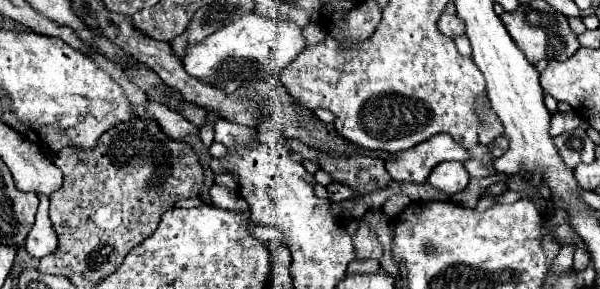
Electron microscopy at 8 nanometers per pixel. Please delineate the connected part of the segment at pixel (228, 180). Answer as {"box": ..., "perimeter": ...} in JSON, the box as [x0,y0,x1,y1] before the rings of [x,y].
{"box":[215,172,237,190],"perimeter":[[[219,172],[219,174],[215,176],[215,184],[227,186],[229,190],[237,190],[237,178],[233,176],[233,172]]]}

